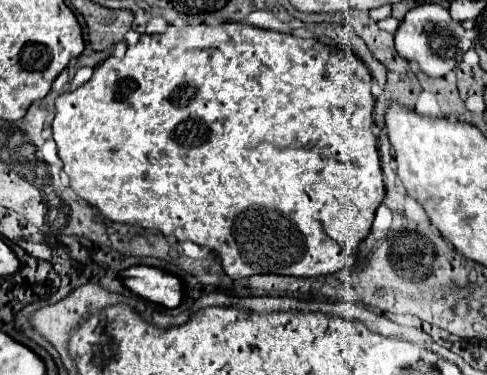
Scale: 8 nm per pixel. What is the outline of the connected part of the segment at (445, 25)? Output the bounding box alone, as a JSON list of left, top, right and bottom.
[395,4,471,76]

